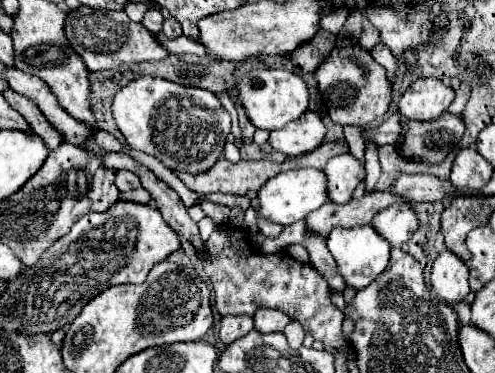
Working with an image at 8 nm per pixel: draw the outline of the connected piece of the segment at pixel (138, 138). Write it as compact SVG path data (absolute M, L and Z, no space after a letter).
M154 76L136 78L128 86L124 86L114 96L112 112L130 148L156 156L164 166L172 170L190 172L190 174L200 174L208 170L220 158L226 144L226 134L230 132L230 114L222 108L220 100L212 92L202 90L202 88L186 88L186 86L168 82L164 78L154 78Z

